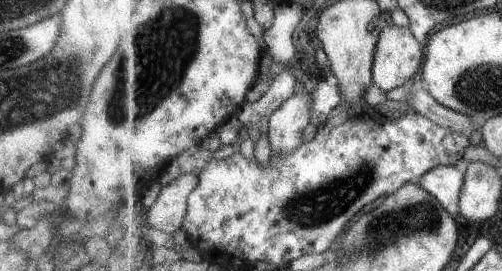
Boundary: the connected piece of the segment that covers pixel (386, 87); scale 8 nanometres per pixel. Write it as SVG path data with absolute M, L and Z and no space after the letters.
M392 25L382 31L373 63L373 83L388 93L414 79L424 61L421 42L413 30Z

